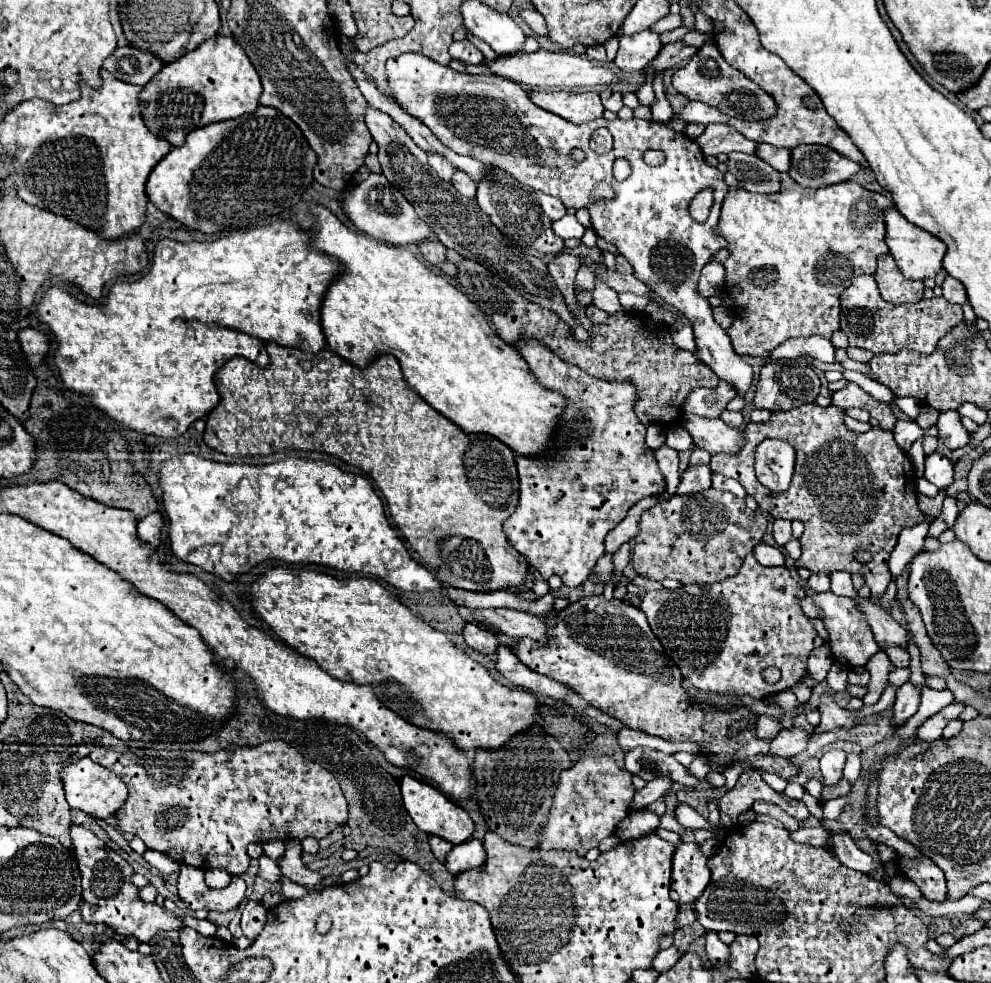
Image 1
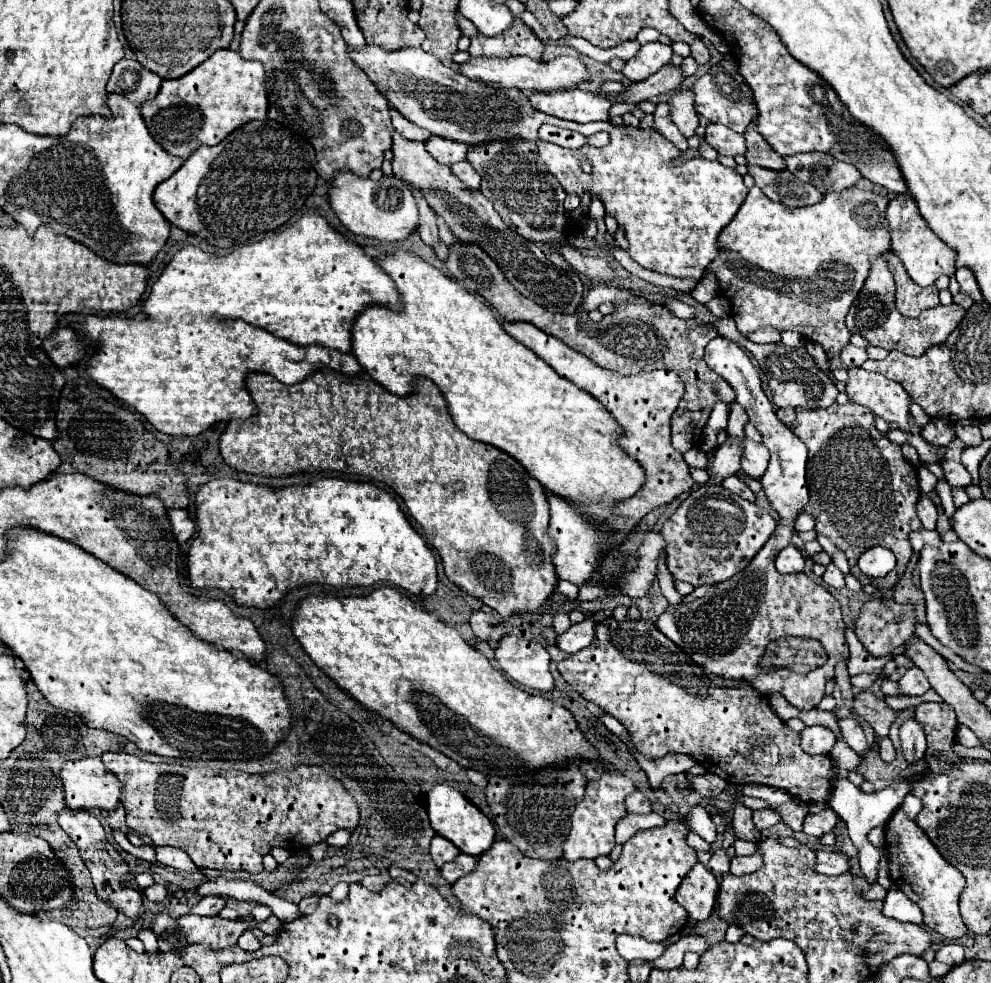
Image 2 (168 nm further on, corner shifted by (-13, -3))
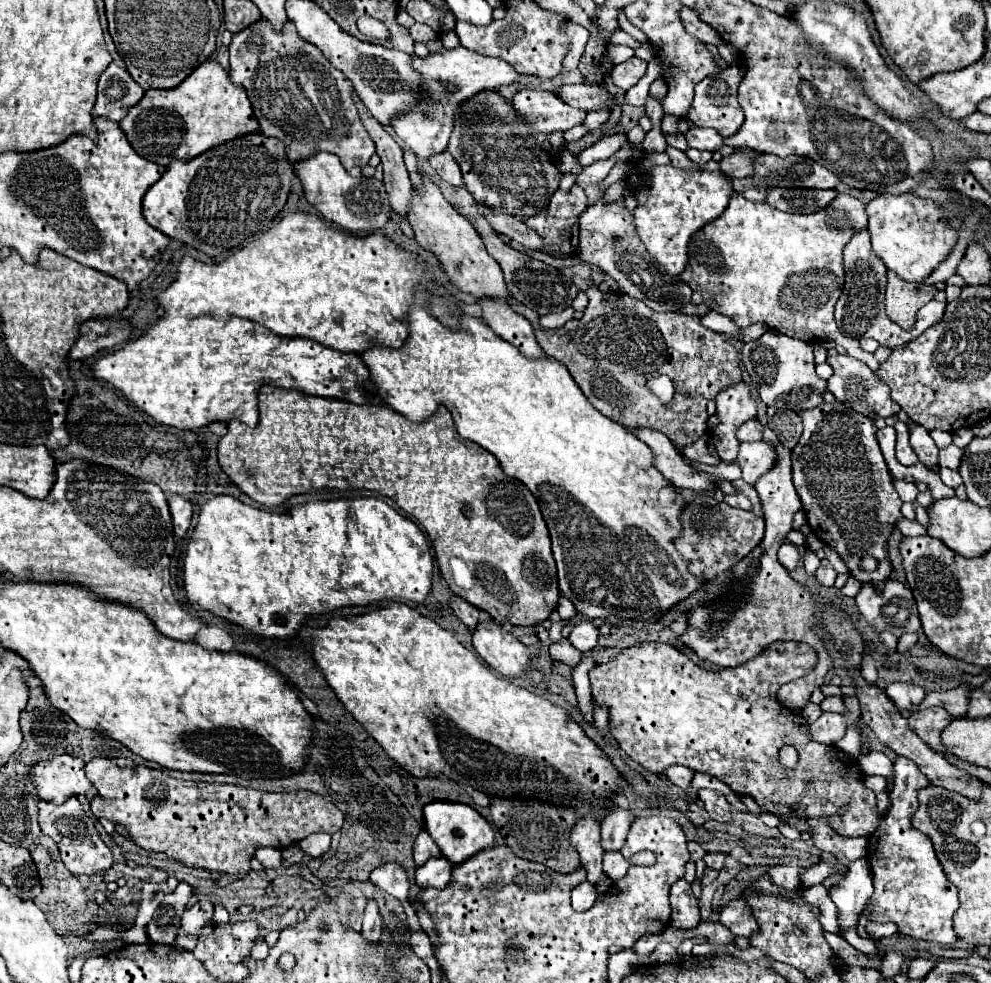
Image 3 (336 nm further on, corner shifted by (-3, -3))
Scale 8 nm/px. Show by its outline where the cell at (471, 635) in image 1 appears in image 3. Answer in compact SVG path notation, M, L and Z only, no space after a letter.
M454 596L454 598L450 600L450 606L452 606L454 614L456 614L470 630L476 628L476 624L480 622L480 610L478 610L478 608L470 606L466 600L462 600L462 598L458 598L458 596Z

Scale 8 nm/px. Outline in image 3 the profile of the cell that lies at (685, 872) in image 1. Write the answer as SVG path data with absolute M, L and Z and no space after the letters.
M680 878L670 888L670 906L672 906L672 918L670 924L676 928L694 928L700 924L700 906L696 896L692 894L690 882Z

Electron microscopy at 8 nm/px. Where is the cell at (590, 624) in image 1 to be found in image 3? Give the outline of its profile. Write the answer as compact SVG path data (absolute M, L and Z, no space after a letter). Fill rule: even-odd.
M778 640L774 644L770 644L766 650L762 650L758 656L752 658L752 662L744 662L742 666L736 666L736 668L724 668L724 670L702 670L700 666L696 666L686 654L682 654L678 648L674 648L672 644L664 644L664 642L644 642L644 644L636 644L636 646L628 646L624 650L620 650L612 660L604 662L604 664L596 664L588 674L590 674L590 682L592 682L592 700L596 706L600 708L608 708L608 720L610 720L610 732L612 736L618 740L620 748L632 758L636 760L640 766L644 766L646 770L654 772L654 774L660 774L664 772L668 766L674 766L674 764L682 764L682 766L688 766L690 770L694 772L706 772L710 776L716 776L718 780L722 780L724 784L728 784L736 794L744 794L744 796L752 796L758 804L764 804L772 814L776 814L778 818L814 818L814 816L828 816L828 822L830 826L842 834L842 836L870 836L878 822L880 822L880 814L874 814L876 812L876 794L872 790L868 790L864 784L862 784L862 770L858 766L858 762L844 754L842 750L834 748L834 746L824 746L824 744L818 744L814 742L806 730L808 730L808 722L804 720L802 712L796 712L790 710L790 708L784 708L778 700L776 700L776 692L780 688L780 684L784 682L790 682L790 680L796 680L796 678L802 678L806 672L810 672L818 662L818 654L816 650L810 646L810 644L804 644L804 642L792 642L792 640ZM784 744L790 744L798 750L798 766L794 770L784 770L778 766L778 748L784 746ZM848 804L852 810L846 810L846 814L840 814L840 808Z

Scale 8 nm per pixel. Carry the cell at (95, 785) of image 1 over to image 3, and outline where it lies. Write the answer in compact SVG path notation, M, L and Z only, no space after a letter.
M70 754L56 756L48 762L38 762L32 770L36 794L54 804L66 802L70 796L82 796L92 790L84 774L84 762Z

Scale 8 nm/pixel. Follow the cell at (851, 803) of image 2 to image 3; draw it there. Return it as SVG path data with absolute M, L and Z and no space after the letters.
M858 858L848 866L846 878L838 882L834 888L830 888L830 898L840 910L840 922L842 922L842 938L846 938L848 944L852 944L856 950L864 954L874 954L876 944L870 938L862 938L856 934L856 924L858 916L862 914L864 904L870 900L874 892L872 878L870 878L870 868L866 858Z

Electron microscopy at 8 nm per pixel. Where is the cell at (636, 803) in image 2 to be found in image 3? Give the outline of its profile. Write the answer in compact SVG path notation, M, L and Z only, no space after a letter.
M612 806L606 814L606 818L602 820L602 846L604 850L620 850L630 824L636 820L636 816L632 814L630 808L620 808L620 806Z

